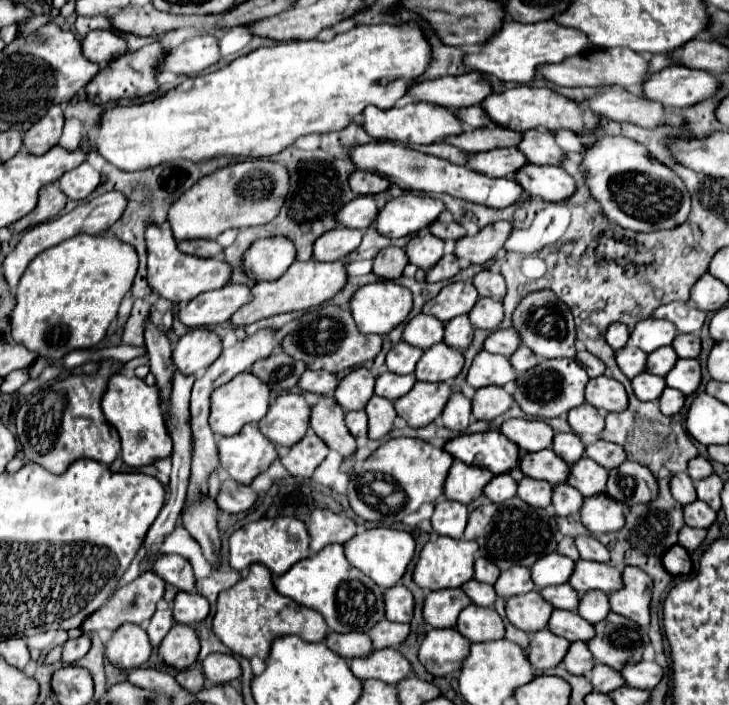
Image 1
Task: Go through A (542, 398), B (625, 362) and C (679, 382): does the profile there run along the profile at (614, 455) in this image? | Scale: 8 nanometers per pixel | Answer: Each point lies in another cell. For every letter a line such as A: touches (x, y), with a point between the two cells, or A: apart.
A: apart
B: apart
C: apart

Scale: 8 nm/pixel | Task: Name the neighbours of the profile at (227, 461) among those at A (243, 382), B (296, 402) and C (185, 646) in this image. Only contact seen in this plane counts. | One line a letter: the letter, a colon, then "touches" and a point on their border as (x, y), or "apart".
A: touches (239, 429)
B: touches (264, 434)
C: apart

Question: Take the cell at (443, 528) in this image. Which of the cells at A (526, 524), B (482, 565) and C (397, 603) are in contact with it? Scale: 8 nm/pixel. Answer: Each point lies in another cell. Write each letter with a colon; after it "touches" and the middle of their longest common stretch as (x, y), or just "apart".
A: touches (466, 525)
B: apart
C: apart

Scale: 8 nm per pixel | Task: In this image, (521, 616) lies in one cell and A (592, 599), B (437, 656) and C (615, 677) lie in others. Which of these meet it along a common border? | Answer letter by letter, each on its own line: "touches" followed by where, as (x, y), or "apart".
A: apart
B: apart
C: apart

